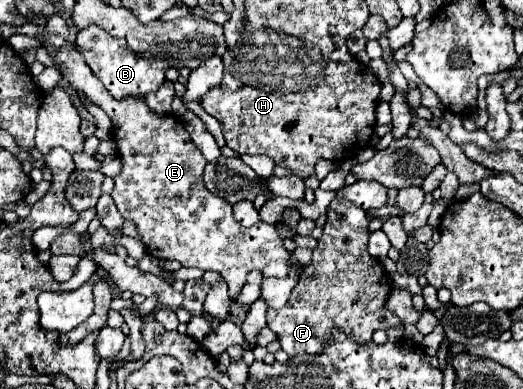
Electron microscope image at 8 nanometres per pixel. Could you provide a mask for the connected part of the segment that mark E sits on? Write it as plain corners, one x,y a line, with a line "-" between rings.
39,30
37,38
43,40
43,44
57,48
55,54
51,54
51,58
65,66
63,76
71,82
71,86
75,90
79,90
79,94
85,94
93,104
101,106
111,122
113,122
113,138
119,146
119,156
123,160
123,170
119,176
115,176
115,188
111,192
111,198
117,204
117,210
121,212
121,216
125,220
135,222
139,236
147,248
147,252
159,260
177,260
187,268
201,268
201,270
213,270
219,272
223,276
223,280
229,284
229,294
231,300
241,292
243,284
245,284
245,276
251,270
259,270
265,278
275,276
275,278
287,278
289,270
291,270
291,252
287,252
287,248
283,246
283,238
277,232
275,224
267,224
263,220
259,220
255,226
245,228
241,226
235,218
233,218
233,210
231,204
227,204
227,200
211,194
205,184
203,184
203,168
207,164
207,160
203,158
203,154
199,152
199,148
193,144
191,136
187,134
183,122
177,116
159,116
155,112
149,110
149,106
145,104
143,96
131,96
131,98
123,98
123,100
115,100
105,86
93,76
91,68
87,66
87,62
83,60
83,56
69,44
65,42
61,36
43,36
43,30

